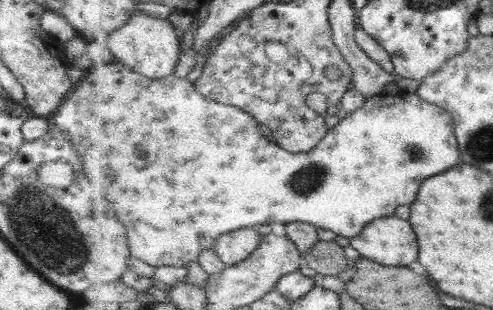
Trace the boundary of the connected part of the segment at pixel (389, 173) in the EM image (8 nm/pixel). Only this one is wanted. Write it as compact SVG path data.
M109 59L105 65L101 62L91 65L87 71L77 74L73 88L48 120L50 125L56 127L65 139L69 140L74 151L77 151L83 176L87 182L97 185L97 189L103 189L103 185L109 189L108 199L111 201L111 206L115 208L117 216L128 231L131 256L155 268L166 265L188 267L191 263L197 262L205 250L214 249L221 235L244 228L256 228L261 224L277 223L277 221L285 225L291 222L307 222L321 229L329 229L337 236L357 238L357 235L361 235L361 231L369 223L377 219L396 216L397 207L416 202L421 185L428 178L443 174L461 163L456 124L452 115L449 115L445 108L421 99L421 96L415 92L400 91L395 95L380 94L368 97L363 107L347 113L337 125L328 130L328 134L311 151L293 153L266 138L261 132L260 123L249 112L209 99L197 91L195 83L191 83L186 78L169 75L161 79L151 79L113 59Z

